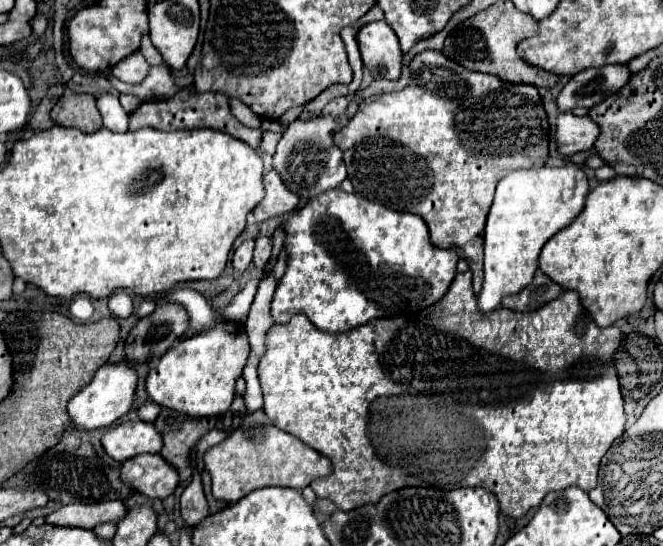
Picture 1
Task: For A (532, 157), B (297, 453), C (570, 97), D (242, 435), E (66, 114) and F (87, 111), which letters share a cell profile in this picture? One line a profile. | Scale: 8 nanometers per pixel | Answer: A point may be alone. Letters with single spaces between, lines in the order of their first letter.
A
B D
C
E F

